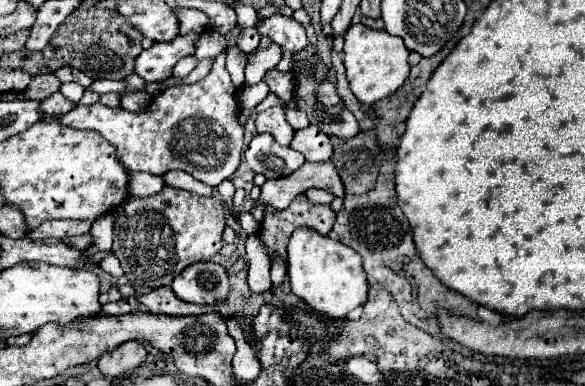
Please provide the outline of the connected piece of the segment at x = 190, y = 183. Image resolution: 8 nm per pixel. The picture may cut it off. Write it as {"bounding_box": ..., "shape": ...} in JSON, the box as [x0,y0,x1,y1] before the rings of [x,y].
{"bounding_box":[163,170,213,196],"shape":[[[173,170],[173,172],[167,172],[163,176],[165,180],[165,186],[173,186],[173,188],[179,188],[179,190],[189,190],[193,194],[199,194],[199,196],[207,196],[213,192],[211,186],[205,186],[203,182],[195,180],[191,174],[187,172],[181,172],[181,170]]]}

